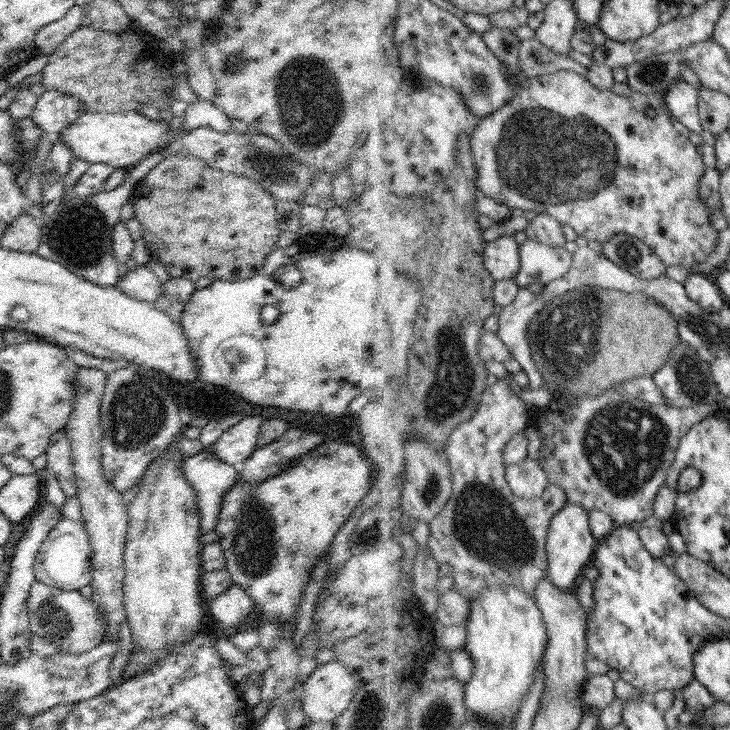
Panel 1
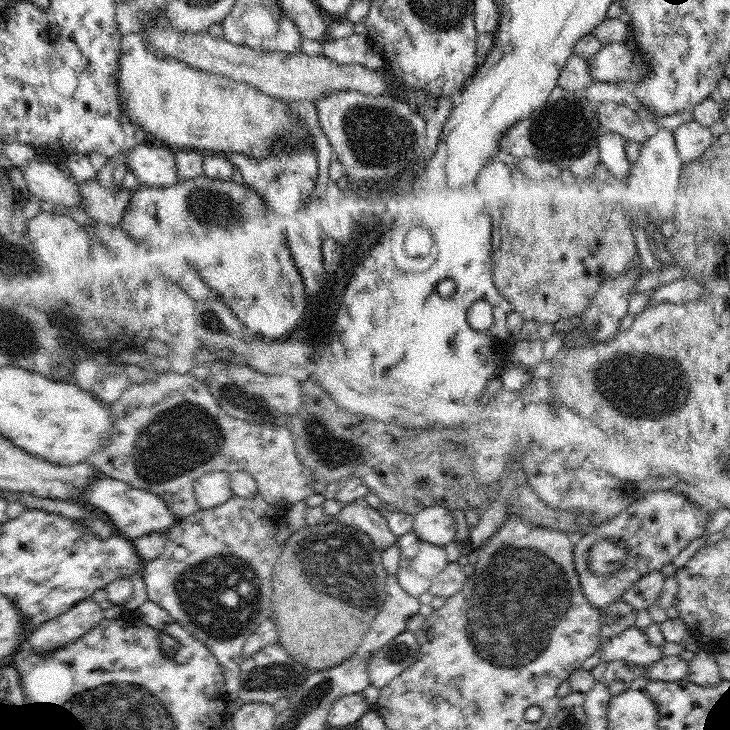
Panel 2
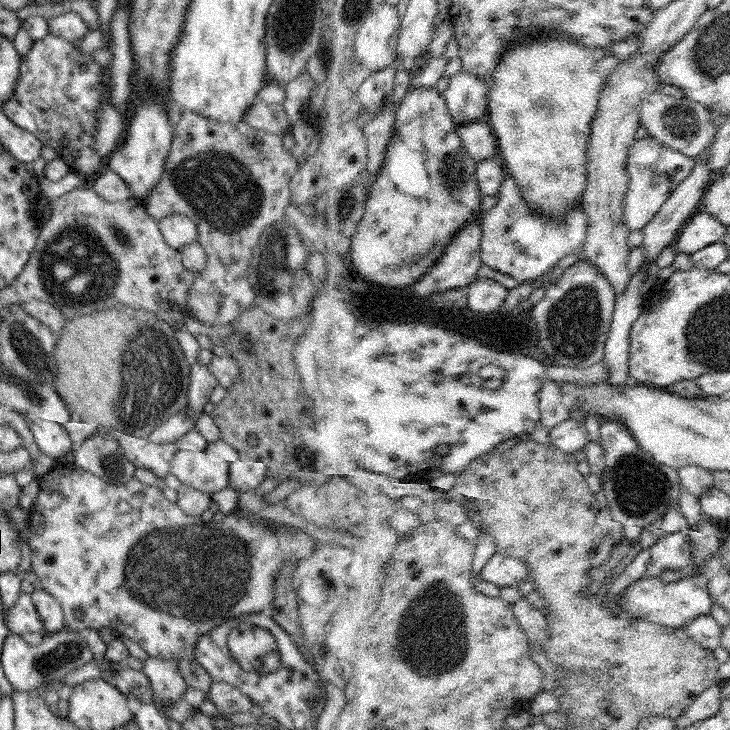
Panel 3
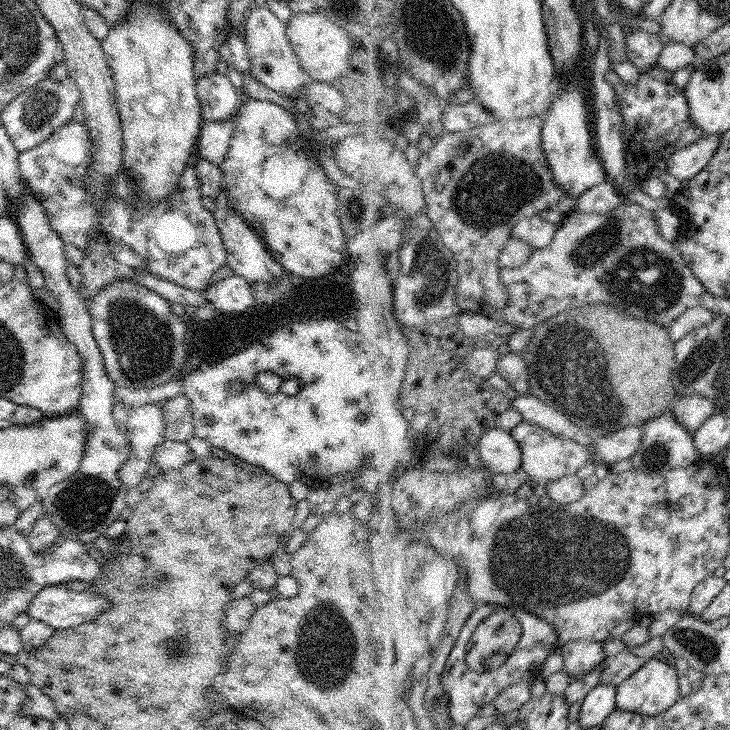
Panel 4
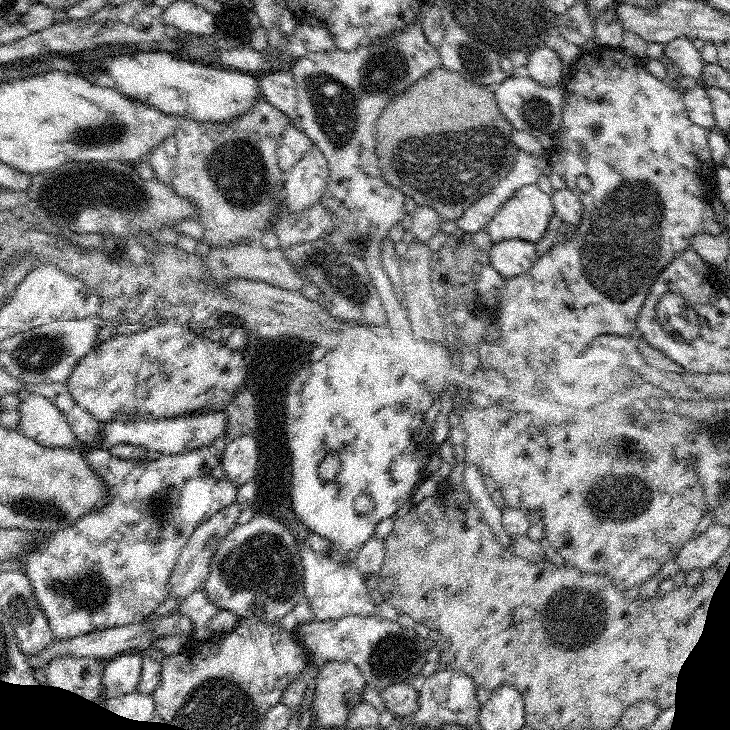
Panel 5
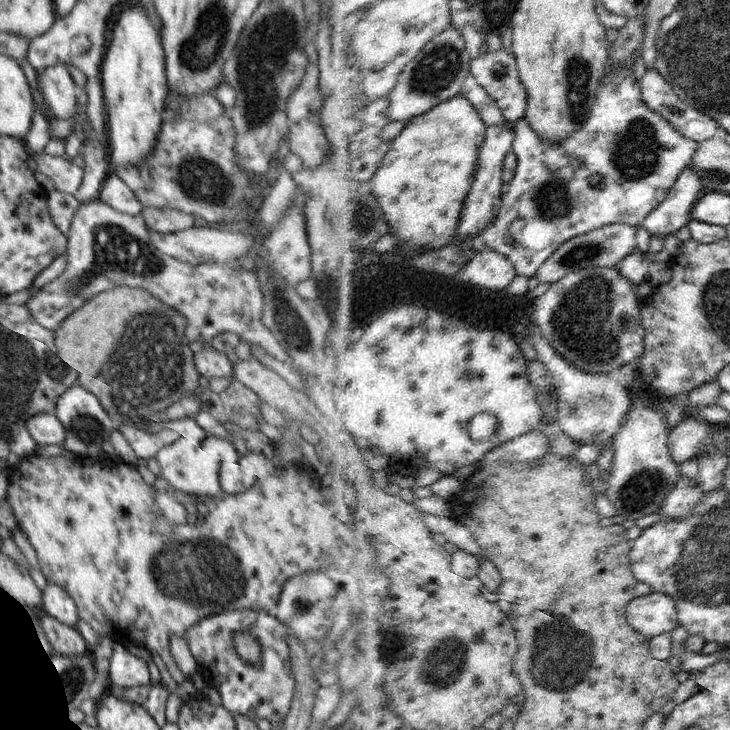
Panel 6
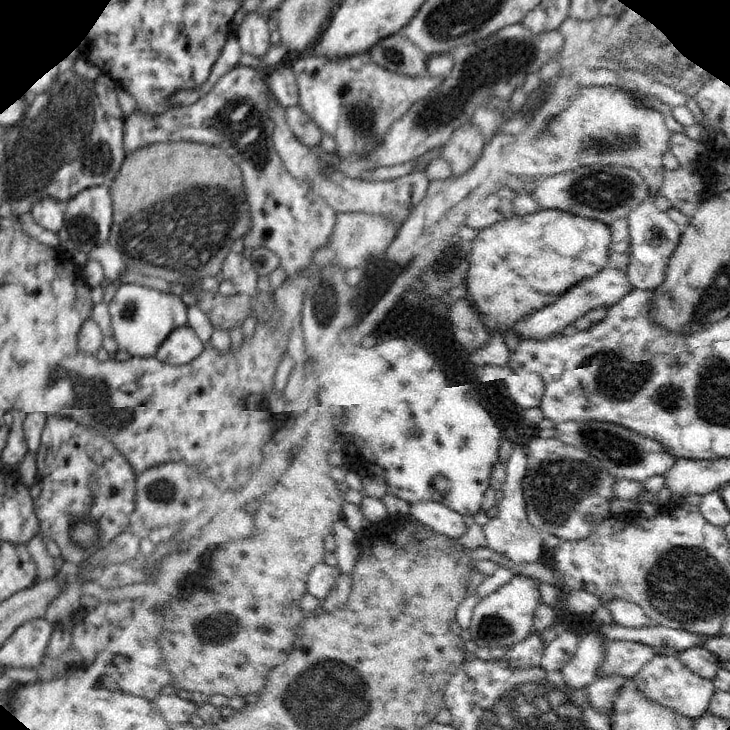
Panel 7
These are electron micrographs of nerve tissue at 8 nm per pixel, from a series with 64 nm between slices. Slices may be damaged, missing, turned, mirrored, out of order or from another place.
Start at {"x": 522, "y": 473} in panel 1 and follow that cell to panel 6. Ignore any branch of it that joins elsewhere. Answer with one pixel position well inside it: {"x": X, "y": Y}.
{"x": 166, "y": 221}

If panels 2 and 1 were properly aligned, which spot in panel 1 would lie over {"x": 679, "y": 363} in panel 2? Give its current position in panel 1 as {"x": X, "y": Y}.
{"x": 276, "y": 72}

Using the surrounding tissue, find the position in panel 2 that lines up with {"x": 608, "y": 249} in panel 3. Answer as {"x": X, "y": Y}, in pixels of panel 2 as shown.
{"x": 319, "y": 82}

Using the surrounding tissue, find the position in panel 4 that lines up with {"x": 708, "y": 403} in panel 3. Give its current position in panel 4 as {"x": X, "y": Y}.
{"x": 5, "y": 428}

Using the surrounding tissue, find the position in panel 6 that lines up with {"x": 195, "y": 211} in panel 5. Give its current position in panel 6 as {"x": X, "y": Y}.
{"x": 257, "y": 156}

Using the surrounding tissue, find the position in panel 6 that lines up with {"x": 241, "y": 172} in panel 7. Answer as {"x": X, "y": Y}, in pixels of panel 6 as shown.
{"x": 149, "y": 286}

